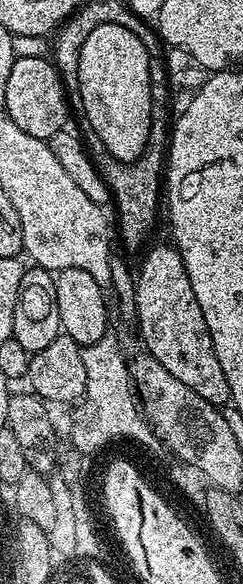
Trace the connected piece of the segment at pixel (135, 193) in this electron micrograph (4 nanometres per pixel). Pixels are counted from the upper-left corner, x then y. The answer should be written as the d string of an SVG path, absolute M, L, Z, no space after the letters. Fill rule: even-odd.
M158 56L150 57L150 88L152 89L152 127L150 140L144 154L136 162L119 162L106 152L106 144L96 138L85 138L87 150L102 180L108 185L111 201L116 202L116 214L120 217L120 238L128 250L136 250L155 228L156 209L162 206L162 175L166 170L166 147L170 141L168 118L168 70Z

